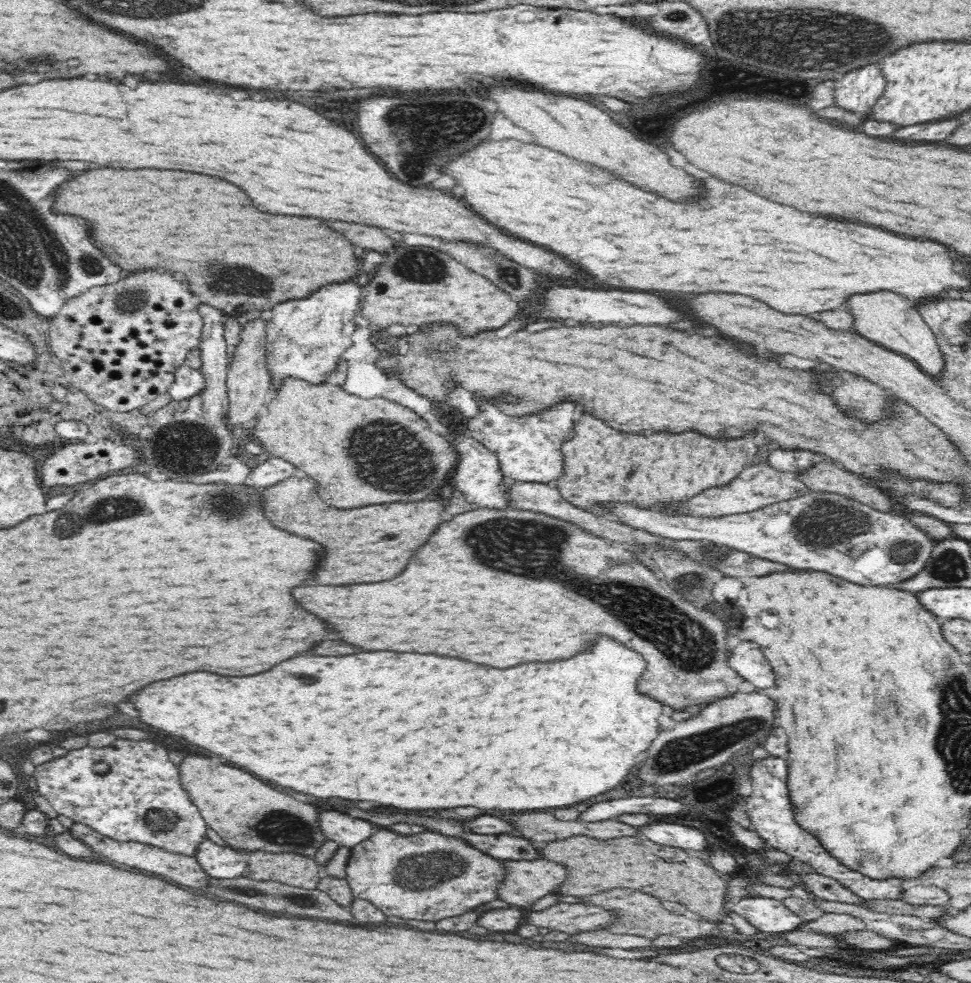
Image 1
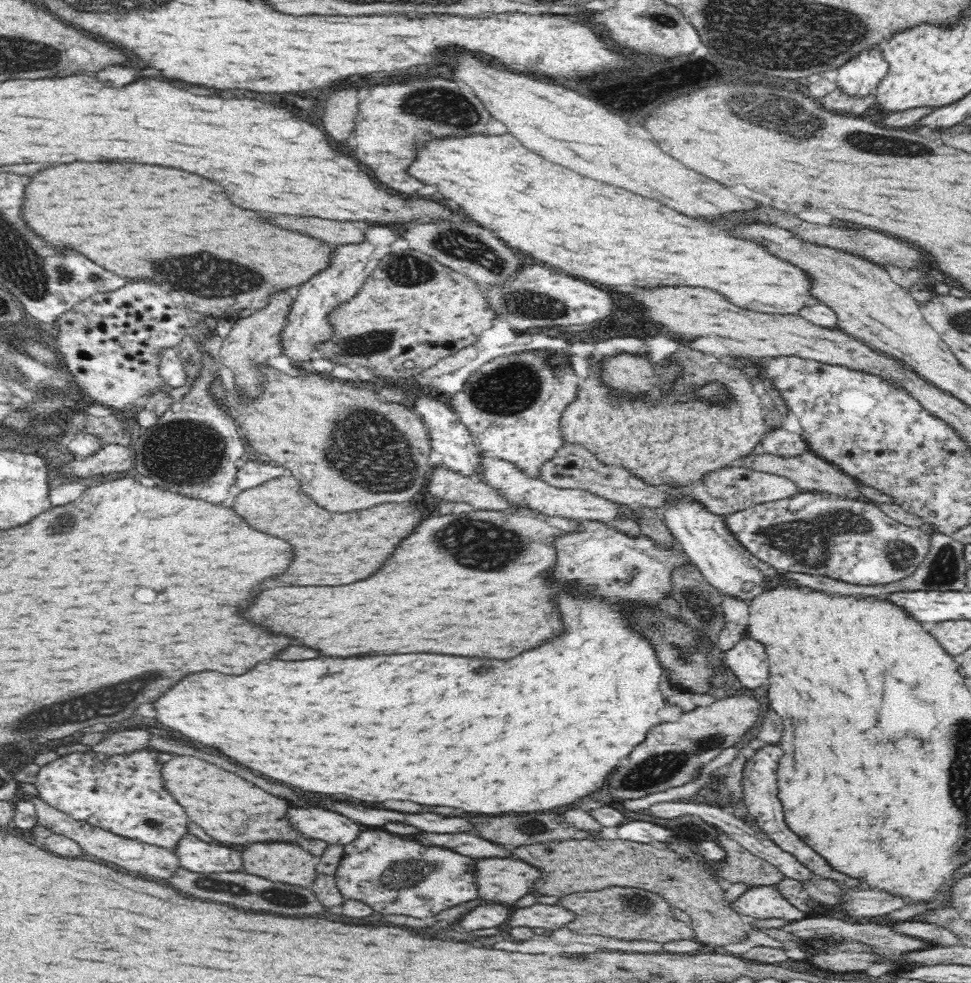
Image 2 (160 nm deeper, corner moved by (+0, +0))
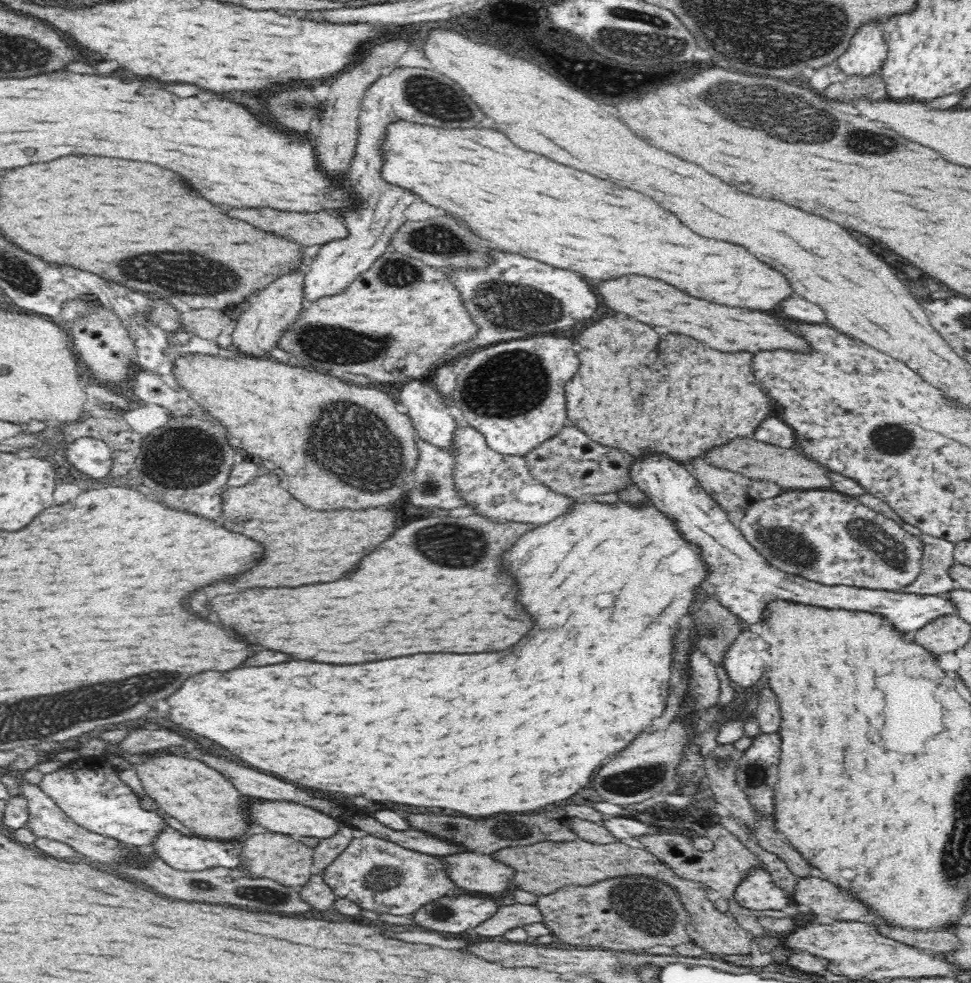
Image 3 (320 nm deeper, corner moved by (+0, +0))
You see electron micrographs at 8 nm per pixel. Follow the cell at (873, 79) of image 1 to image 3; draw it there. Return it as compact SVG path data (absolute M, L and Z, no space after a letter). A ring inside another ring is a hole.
M876 22L860 26L850 42L850 48L835 60L846 75L870 76L880 72L887 57L887 42Z

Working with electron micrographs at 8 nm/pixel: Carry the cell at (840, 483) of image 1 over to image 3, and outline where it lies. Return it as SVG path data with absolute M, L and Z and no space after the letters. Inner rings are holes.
M738 436L730 441L726 445L710 448L703 456L715 467L740 473L755 482L772 482L783 490L831 489L831 481L824 473L826 468L806 457L796 447L784 449L748 436Z

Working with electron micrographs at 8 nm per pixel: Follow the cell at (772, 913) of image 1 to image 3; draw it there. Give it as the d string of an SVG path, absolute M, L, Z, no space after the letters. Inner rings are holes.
M764 864L754 866L742 878L742 882L735 890L736 901L740 906L755 911L786 910L788 908L788 895L775 885L771 874Z

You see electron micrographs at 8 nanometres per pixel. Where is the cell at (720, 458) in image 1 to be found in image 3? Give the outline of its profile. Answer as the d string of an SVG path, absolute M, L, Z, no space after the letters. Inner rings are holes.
M610 316L610 318L602 318L598 322L594 322L592 326L584 328L580 332L580 340L578 344L582 346L580 350L580 368L578 368L578 374L574 374L574 378L570 382L566 382L566 408L568 422L576 424L576 427L580 431L584 431L592 440L600 445L606 445L619 450L626 451L629 455L640 456L644 451L659 452L660 454L666 454L678 462L687 464L696 458L696 456L703 456L704 452L710 448L726 445L730 443L730 440L737 438L738 436L751 437L752 433L756 431L756 428L764 421L774 414L774 407L772 405L772 399L765 392L760 382L756 380L756 377L752 374L751 360L753 353L751 352L736 352L736 354L726 354L726 352L718 352L718 350L712 350L708 348L706 344L694 340L684 335L668 334L668 336L660 336L656 334L650 326L642 324L642 322L634 322L630 318L618 318L618 316ZM606 404L642 404L642 406L606 406Z

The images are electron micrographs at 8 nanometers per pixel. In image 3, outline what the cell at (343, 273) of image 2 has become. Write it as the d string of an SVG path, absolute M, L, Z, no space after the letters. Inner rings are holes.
M396 68L385 72L373 81L366 90L361 102L360 136L356 146L356 156L348 170L348 186L352 188L354 206L348 208L342 216L338 214L347 234L319 246L314 258L306 264L304 296L306 303L318 300L322 296L334 296L346 290L359 274L366 272L372 262L382 256L390 242L390 237L407 221L405 211L416 200L408 190L390 186L380 178L382 168L382 138L386 126L396 120L408 120L418 124L430 124L438 128L474 128L482 118L482 110L470 100L470 96L450 78L426 68Z

